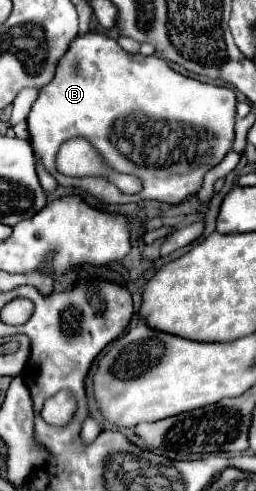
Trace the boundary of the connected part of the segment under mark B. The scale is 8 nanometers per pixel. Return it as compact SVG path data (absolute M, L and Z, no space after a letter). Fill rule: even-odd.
M85 33L77 35L71 41L69 51L65 51L59 59L57 73L53 81L39 91L39 97L35 99L31 113L27 117L27 125L35 153L59 185L83 189L103 203L163 201L175 205L181 203L185 197L195 195L203 183L205 173L217 163L221 163L221 159L231 151L235 137L235 103L235 93L229 87L217 87L185 77L173 71L159 55L129 55L119 47L119 43L113 37L107 37L103 33ZM71 137L89 139L91 145L105 157L105 161L113 165L119 173L131 173L139 177L143 183L141 193L125 195L103 177L61 175L55 169L55 155L59 151L59 143Z

